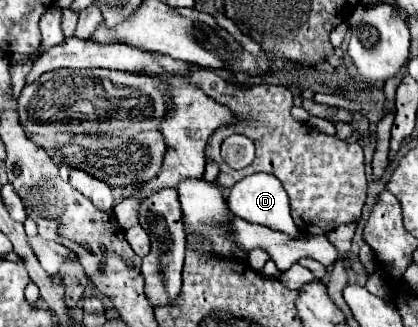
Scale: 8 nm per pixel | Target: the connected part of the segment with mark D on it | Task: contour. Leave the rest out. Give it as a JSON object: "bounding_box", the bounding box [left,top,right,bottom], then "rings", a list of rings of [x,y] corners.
{"bounding_box":[226,174,300,238],"rings":[[[252,174],[252,176],[244,176],[240,182],[236,182],[230,190],[230,196],[226,198],[228,202],[228,208],[234,216],[238,218],[244,218],[248,222],[254,222],[254,224],[262,224],[262,226],[268,226],[272,230],[278,230],[278,232],[284,232],[288,234],[290,238],[298,238],[300,232],[290,216],[290,206],[288,206],[288,194],[286,190],[282,188],[280,180],[276,180],[272,174]]]}

